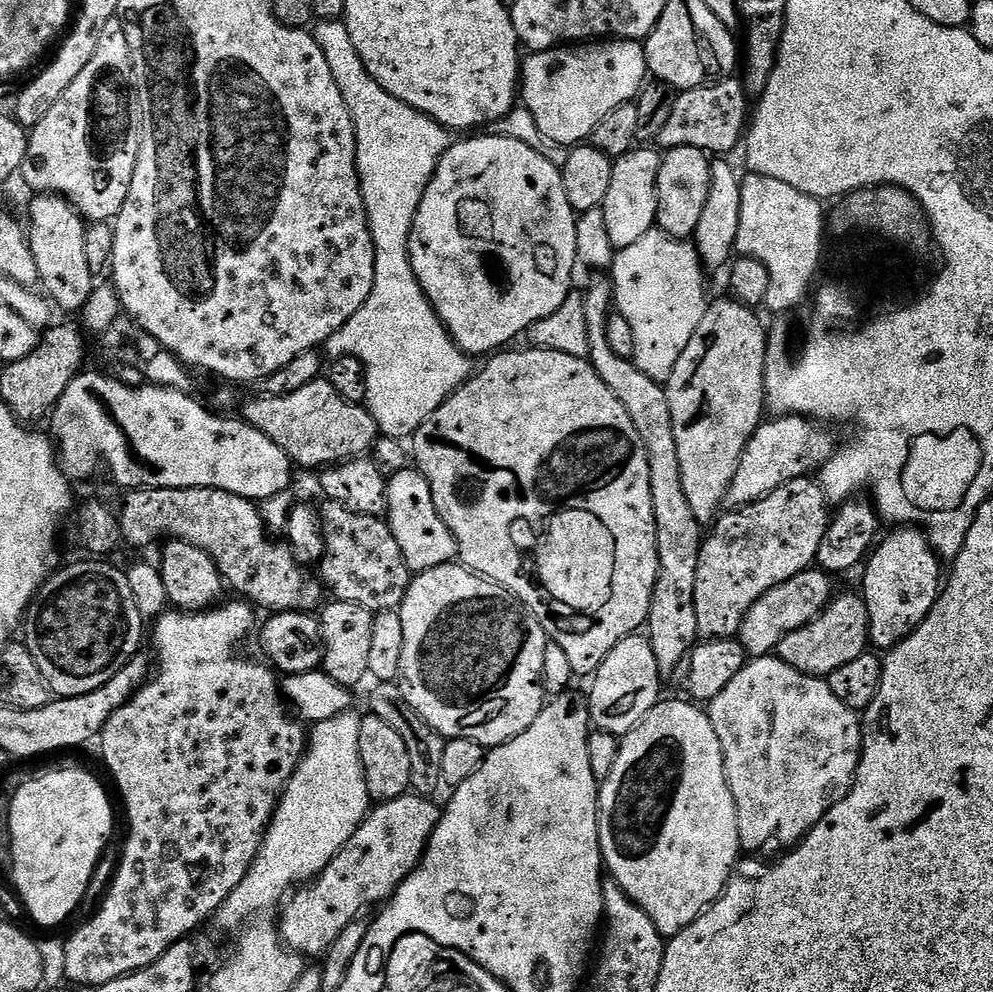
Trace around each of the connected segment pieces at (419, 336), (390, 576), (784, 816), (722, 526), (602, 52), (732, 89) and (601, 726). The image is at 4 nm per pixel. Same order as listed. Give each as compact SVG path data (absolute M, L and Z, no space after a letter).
M343 19L319 21L315 25L314 35L318 46L322 50L322 54L326 54L326 62L330 66L330 74L334 74L334 82L338 82L338 90L342 90L342 98L346 102L346 106L350 110L352 121L354 122L354 130L356 131L356 169L360 175L360 189L362 190L362 198L366 206L368 225L374 238L374 254L376 255L376 261L374 262L374 290L370 290L370 298L366 298L366 302L358 310L358 314L354 314L354 318L350 318L350 322L342 325L328 339L326 348L327 351L332 351L331 355L333 357L356 356L362 362L362 366L366 370L366 407L372 413L372 417L376 419L376 425L380 427L381 433L397 438L411 438L420 429L422 422L426 422L426 418L430 418L430 414L434 414L434 410L438 410L438 406L442 406L444 400L447 400L452 393L457 392L474 372L474 367L472 368L472 364L474 364L473 357L463 352L452 341L452 335L444 329L444 324L440 320L439 314L432 308L432 304L426 298L426 294L414 274L412 259L408 253L408 243L410 242L410 234L414 226L414 218L418 214L418 206L426 194L426 186L432 181L432 176L436 173L438 162L448 153L449 148L452 147L454 137L452 137L453 133L449 129L443 128L437 120L433 120L431 116L428 116L424 112L414 110L406 102L402 102L398 98L386 94L386 90L382 90L382 86L378 86L378 82L374 82L374 78L366 70L362 58L358 58L358 50L354 50L354 42L350 39L350 30L345 26Z
M325 499L323 503L318 508L324 532L322 580L331 595L342 602L354 602L354 606L362 606L373 614L399 609L414 574L406 566L406 558L402 558L402 546L398 546L387 519L358 514L342 506L342 502Z
M776 654L757 656L749 659L744 668L738 670L738 674L734 674L734 678L728 683L726 690L722 690L722 694L718 694L712 699L707 705L706 711L722 742L728 785L734 794L734 802L738 810L741 849L748 851L749 848L752 851L749 853L760 854L760 851L772 852L775 848L780 848L779 850L795 848L807 836L808 832L827 815L828 811L838 802L845 800L848 793L852 791L852 786L856 782L856 773L860 770L860 758L864 747L864 728L861 717L860 720L856 717L859 716L857 709L846 706L846 702L842 702L842 698L838 698L838 694L834 694L827 679L802 674Z
M800 476L796 480L786 482L782 486L778 486L778 490L774 490L770 494L766 494L766 498L762 498L753 504L747 504L744 508L737 508L735 510L728 510L723 513L715 521L712 533L707 533L706 539L703 541L703 546L700 552L700 564L697 567L697 584L696 584L696 613L698 614L698 626L701 633L708 638L732 638L740 631L743 626L745 618L748 616L748 611L765 596L770 590L774 590L776 586L782 586L784 582L790 578L794 578L796 574L802 574L807 568L813 567L816 564L816 555L822 546L822 538L826 538L826 530L830 523L830 508L828 512L828 504L830 505L830 497L824 491L824 485L819 479L809 478L808 476Z
M605 39L603 42L584 42L579 46L548 48L544 52L533 52L522 60L522 104L534 114L538 130L553 142L579 146L589 139L592 131L618 106L631 104L639 97L649 75L644 45L638 40Z
M736 78L709 82L701 88L683 89L672 101L666 126L662 126L658 137L659 147L667 150L690 146L709 154L728 154L724 152L734 151L739 144L741 147L745 139L750 124L748 103L750 97L744 91L743 83Z
M633 634L622 638L622 642L618 642L618 646L610 650L610 654L606 654L606 658L597 666L590 680L592 693L587 693L586 699L593 725L601 732L609 732L612 736L623 738L630 730L634 730L634 726L641 724L646 714L650 714L650 710L654 710L654 706L660 703L662 699L660 679L662 673L658 666L658 658L654 654L652 641L647 635Z

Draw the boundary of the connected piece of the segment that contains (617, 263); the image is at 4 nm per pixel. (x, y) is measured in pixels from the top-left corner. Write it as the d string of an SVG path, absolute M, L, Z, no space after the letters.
M659 227L650 229L634 246L615 253L610 269L614 308L630 322L634 330L634 354L631 361L638 370L661 385L667 385L682 350L690 346L698 322L708 309L710 296L704 293L706 269L691 239L671 236Z

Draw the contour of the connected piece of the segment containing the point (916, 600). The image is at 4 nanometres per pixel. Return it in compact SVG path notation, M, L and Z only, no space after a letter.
M900 526L892 531L896 532L888 537L885 535L875 545L863 569L862 595L870 618L868 638L877 649L883 650L897 648L908 635L920 628L934 610L942 591L942 560L932 547L931 539L916 526Z

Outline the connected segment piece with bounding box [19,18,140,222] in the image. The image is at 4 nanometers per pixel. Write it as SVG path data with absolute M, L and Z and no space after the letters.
M118 18L110 19L102 26L94 58L86 62L86 70L74 78L70 90L54 102L50 114L42 118L35 128L31 129L28 138L26 158L19 175L36 194L63 196L85 221L115 221L116 215L130 194L130 182L134 178L134 166L138 162L140 145L140 118L134 103L134 81L132 79L132 59L130 42L126 42L126 30Z

